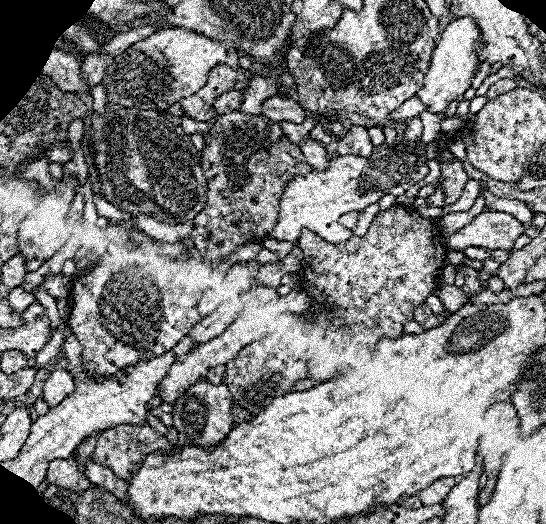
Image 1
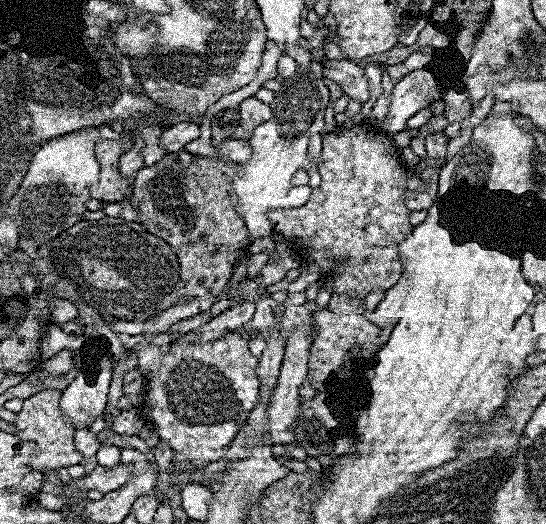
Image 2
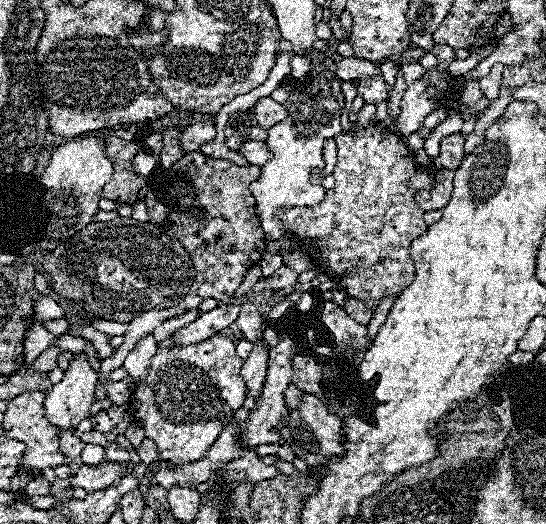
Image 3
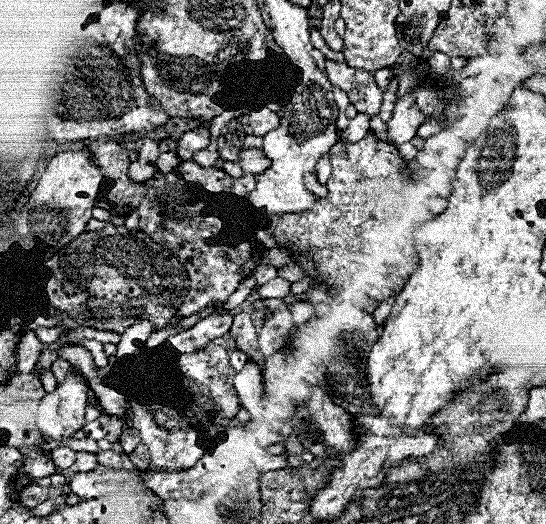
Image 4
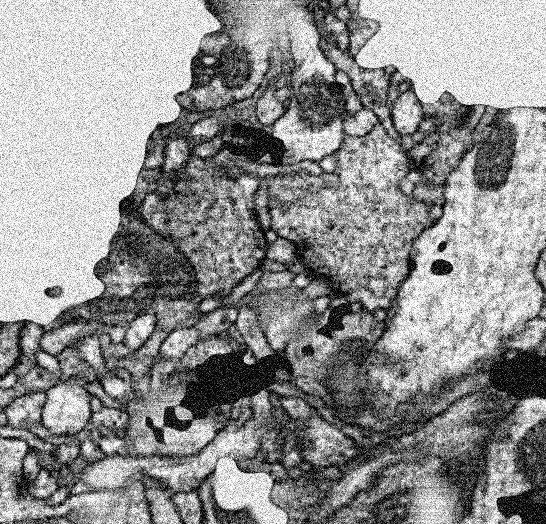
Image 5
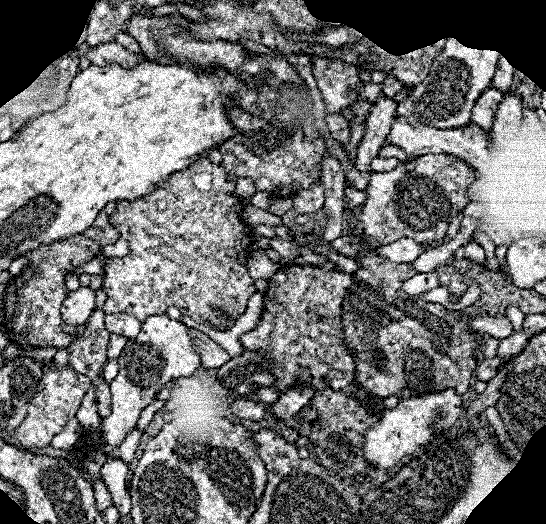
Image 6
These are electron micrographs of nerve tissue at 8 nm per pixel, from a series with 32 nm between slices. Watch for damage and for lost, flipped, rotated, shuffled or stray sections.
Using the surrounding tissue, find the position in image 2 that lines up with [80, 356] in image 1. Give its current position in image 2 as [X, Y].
[192, 461]

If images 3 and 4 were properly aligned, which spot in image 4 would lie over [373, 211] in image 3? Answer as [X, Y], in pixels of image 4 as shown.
[368, 220]

